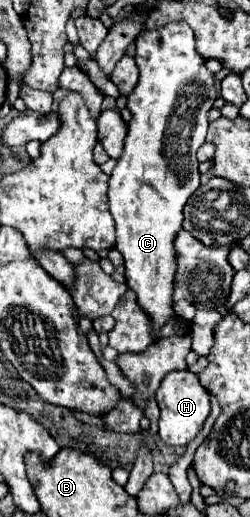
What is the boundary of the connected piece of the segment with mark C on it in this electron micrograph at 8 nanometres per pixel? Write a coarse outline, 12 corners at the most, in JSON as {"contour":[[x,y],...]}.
{"contour":[[194,34],[136,38],[110,176],[126,284],[158,332],[216,100]]}

